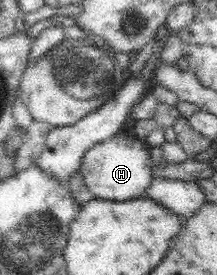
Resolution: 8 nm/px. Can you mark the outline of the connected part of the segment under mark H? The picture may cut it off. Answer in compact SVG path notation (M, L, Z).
M120 133L90 147L83 155L80 168L86 187L95 198L123 202L143 196L153 178L151 167L146 142Z

